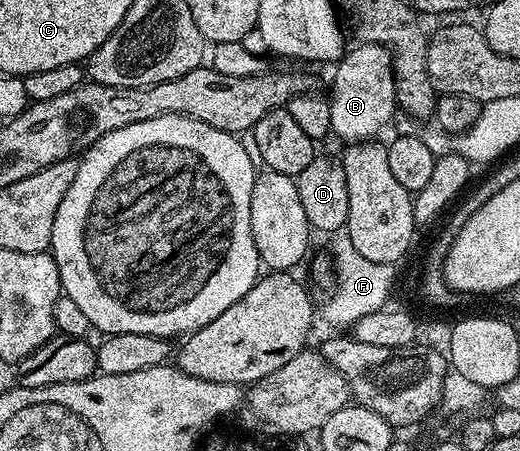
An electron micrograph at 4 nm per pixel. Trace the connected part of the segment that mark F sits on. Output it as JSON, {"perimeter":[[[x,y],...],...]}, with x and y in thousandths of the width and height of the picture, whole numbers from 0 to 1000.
{"perimeter":[[[665,523],[650,525],[640,557],[646,583],[646,636],[635,650],[629,676],[621,683],[621,701],[644,725],[644,732],[667,732],[681,725],[687,712],[706,696],[729,692],[742,674],[758,634],[763,594],[758,585],[715,581],[698,570],[679,548],[677,532]]]}

